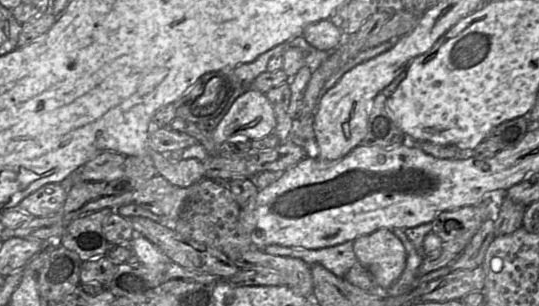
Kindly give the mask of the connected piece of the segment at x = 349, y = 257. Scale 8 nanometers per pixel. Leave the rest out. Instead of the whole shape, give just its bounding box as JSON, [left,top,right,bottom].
[263,241,358,278]

